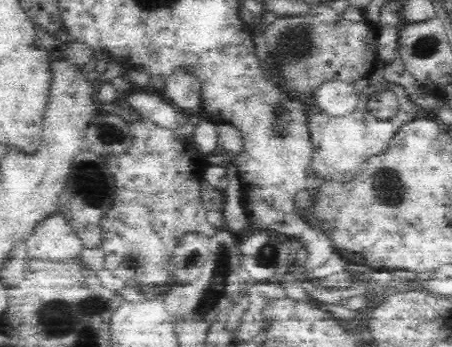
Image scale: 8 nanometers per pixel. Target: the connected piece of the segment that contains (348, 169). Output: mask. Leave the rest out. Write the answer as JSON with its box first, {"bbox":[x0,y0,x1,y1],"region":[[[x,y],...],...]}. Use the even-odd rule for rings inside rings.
{"bbox":[306,82,429,181],"region":[[[378,82],[374,85],[361,84],[360,102],[358,107],[344,117],[329,116],[327,113],[318,113],[318,115],[308,115],[306,117],[306,127],[310,133],[310,144],[312,144],[312,157],[309,165],[314,167],[314,173],[320,173],[324,177],[336,177],[338,181],[348,181],[356,175],[356,167],[370,155],[380,153],[386,147],[386,144],[392,135],[399,131],[404,124],[410,124],[411,121],[429,116],[429,112],[422,105],[418,105],[411,94],[404,89],[403,85],[391,84],[388,82]],[[390,89],[396,97],[397,110],[393,117],[383,119],[374,117],[366,106],[366,100],[377,91],[386,91]]]}

